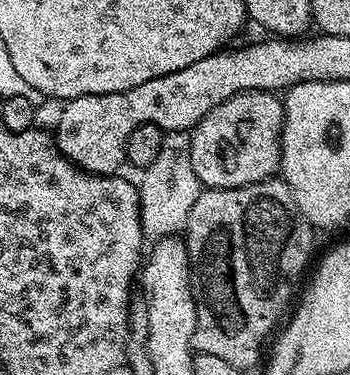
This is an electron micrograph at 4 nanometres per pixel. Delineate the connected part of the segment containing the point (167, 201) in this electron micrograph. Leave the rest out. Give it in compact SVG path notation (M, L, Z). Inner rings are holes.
M167 132L162 140L162 149L158 152L150 166L143 169L141 180L138 180L140 196L140 225L143 228L145 237L152 240L164 239L167 236L179 233L189 216L194 202L200 197L202 185L194 172L193 163L190 159L190 142L192 135L187 132Z

